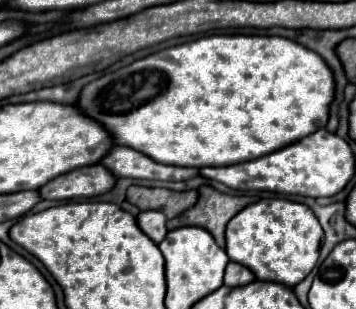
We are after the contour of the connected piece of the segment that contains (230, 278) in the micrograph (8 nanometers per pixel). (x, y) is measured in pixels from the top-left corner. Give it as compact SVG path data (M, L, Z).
M229 262L225 268L225 286L245 286L255 280L253 272L237 262Z

